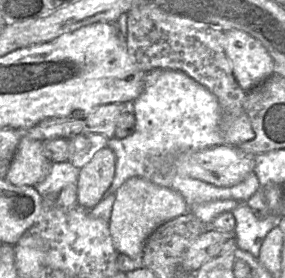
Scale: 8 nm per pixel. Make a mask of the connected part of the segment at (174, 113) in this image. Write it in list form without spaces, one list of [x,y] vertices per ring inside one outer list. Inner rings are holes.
[[[154,69],[144,76],[144,88],[130,104],[135,115],[134,132],[125,138],[114,137],[108,147],[116,156],[115,176],[107,194],[90,209],[94,217],[108,221],[121,185],[131,177],[148,178],[147,160],[154,156],[173,155],[201,150],[217,145],[237,146],[254,138],[255,134],[245,113],[237,118],[225,118],[215,95],[186,73],[170,69]]]

